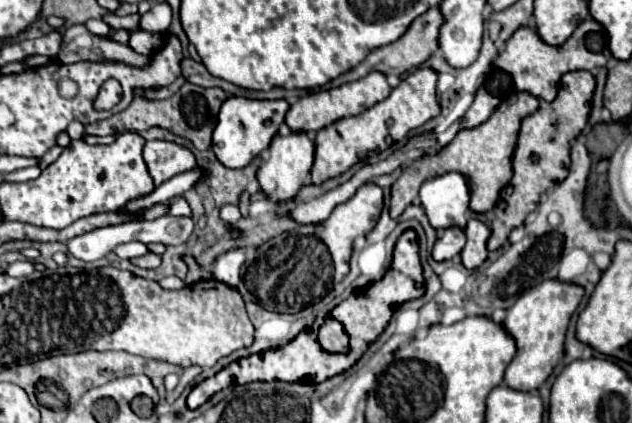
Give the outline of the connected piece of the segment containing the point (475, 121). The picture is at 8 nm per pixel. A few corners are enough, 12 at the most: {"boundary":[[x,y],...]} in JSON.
{"boundary":[[484,87],[462,119],[446,131],[448,137],[460,129],[482,125],[498,107],[500,99]]}

